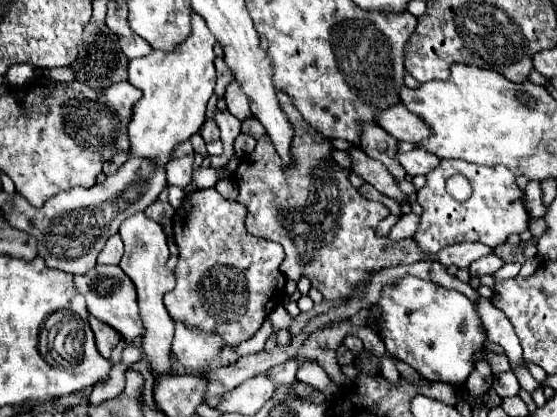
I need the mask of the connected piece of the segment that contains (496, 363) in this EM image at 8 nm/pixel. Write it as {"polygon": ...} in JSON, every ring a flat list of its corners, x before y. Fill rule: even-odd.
{"polygon":[[480,351,480,353,474,353,474,361,482,361,482,359,486,359,486,361,488,361,488,365,490,365,490,369,492,369,492,373,494,373,494,375,500,375,500,373,512,371,512,367,510,367,510,361,508,361,508,357,506,357,506,355,484,353,484,351]]}

